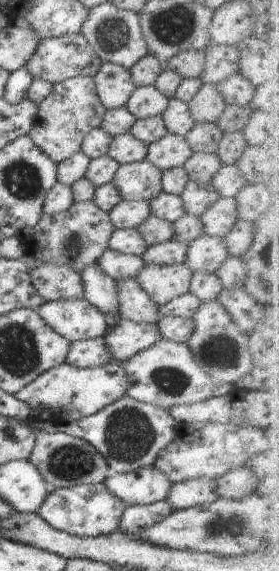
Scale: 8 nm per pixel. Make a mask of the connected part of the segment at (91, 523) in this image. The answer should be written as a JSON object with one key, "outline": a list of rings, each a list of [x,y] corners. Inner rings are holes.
{"outline":[[[104,483],[78,484],[62,489],[52,488],[37,514],[57,530],[69,532],[73,536],[96,537],[119,530],[119,524],[126,502],[113,496]]]}

